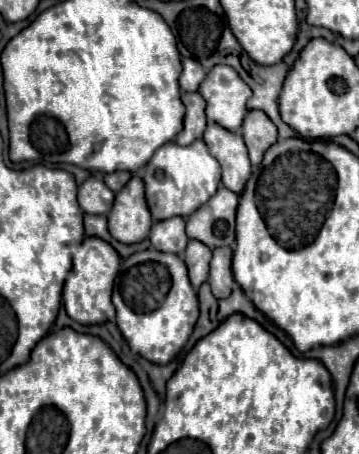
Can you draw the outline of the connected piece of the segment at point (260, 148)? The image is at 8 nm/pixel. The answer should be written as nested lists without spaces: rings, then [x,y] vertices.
[[[261,110],[247,112],[241,134],[247,144],[253,166],[261,164],[265,150],[277,142],[277,128],[269,120],[269,116],[265,116],[265,112],[261,112]]]

